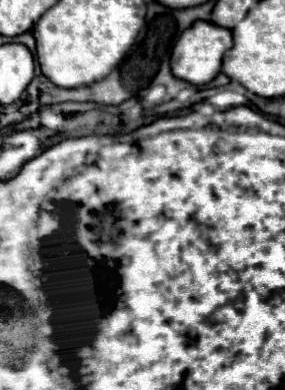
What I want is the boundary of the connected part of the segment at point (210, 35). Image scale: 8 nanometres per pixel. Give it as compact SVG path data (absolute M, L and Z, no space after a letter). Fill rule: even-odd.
M194 21L188 29L184 29L184 33L180 35L180 39L172 49L172 59L170 59L172 73L178 79L184 79L192 85L206 85L220 73L222 57L230 47L232 47L230 29L224 29L210 21Z

